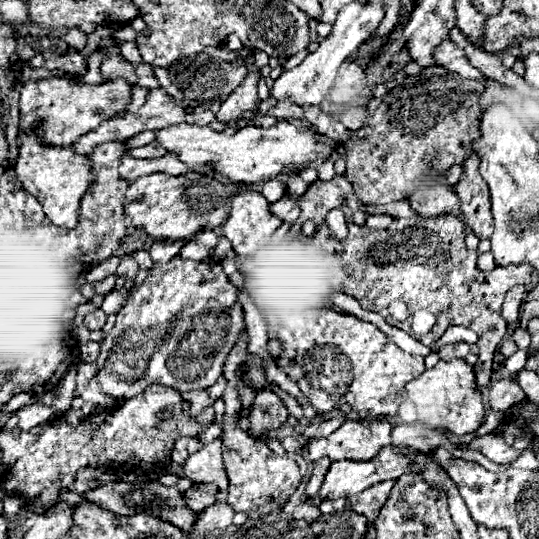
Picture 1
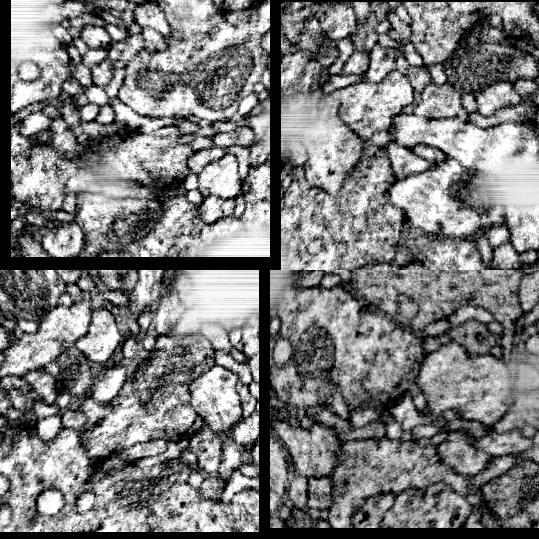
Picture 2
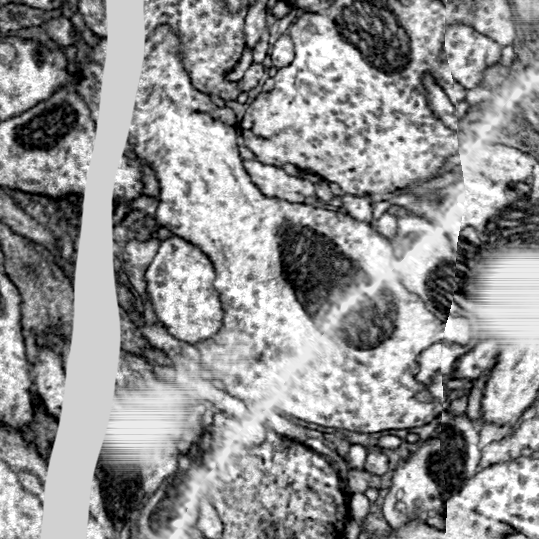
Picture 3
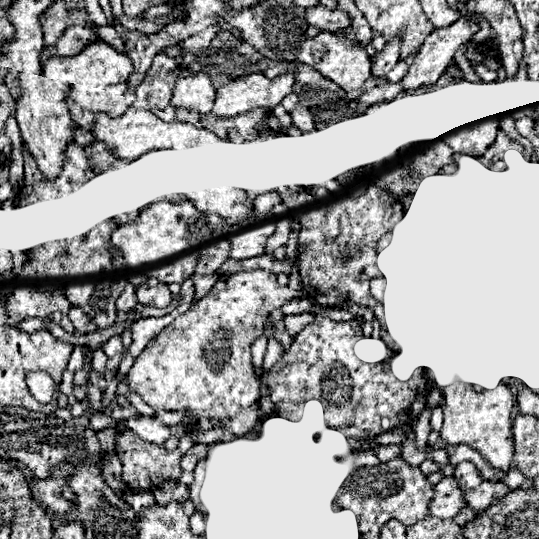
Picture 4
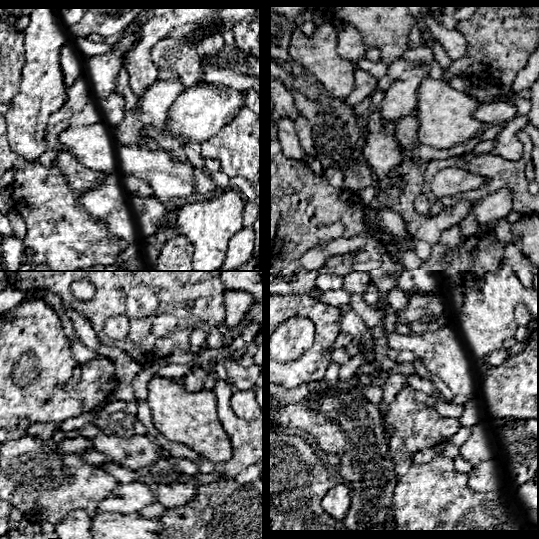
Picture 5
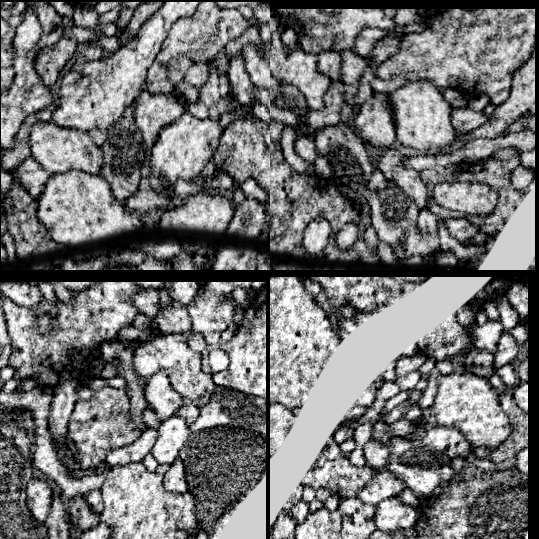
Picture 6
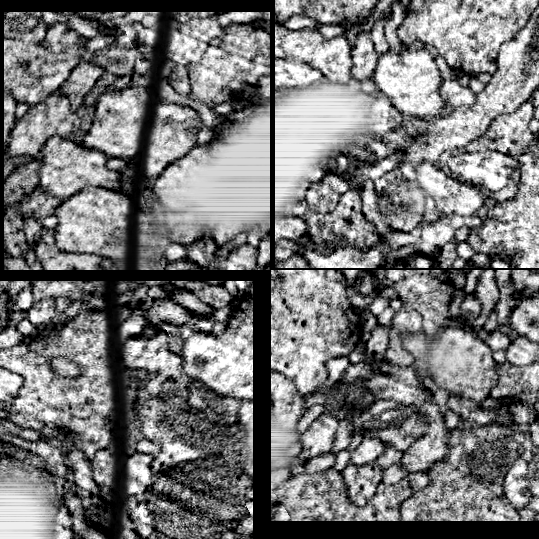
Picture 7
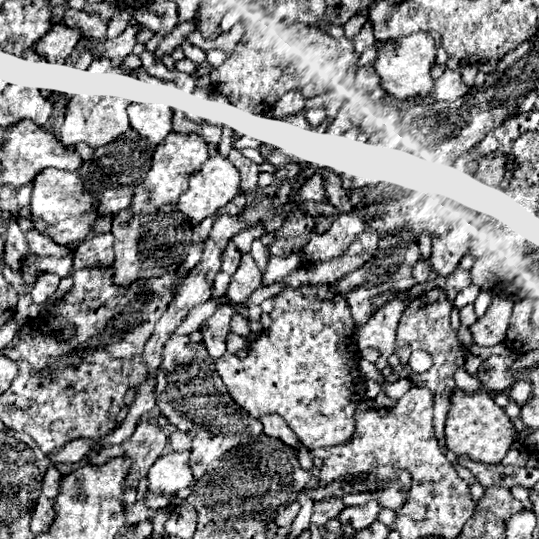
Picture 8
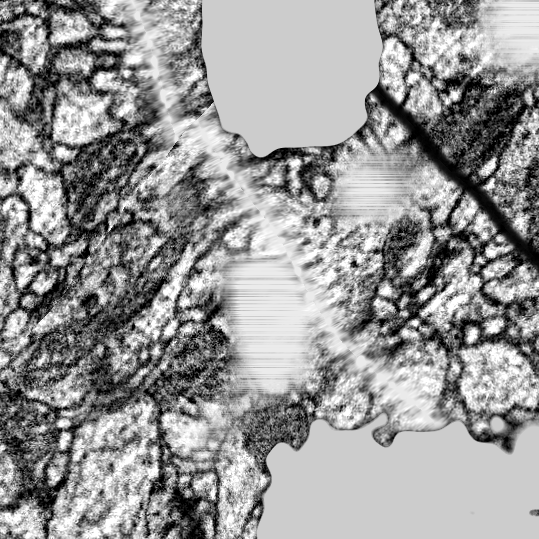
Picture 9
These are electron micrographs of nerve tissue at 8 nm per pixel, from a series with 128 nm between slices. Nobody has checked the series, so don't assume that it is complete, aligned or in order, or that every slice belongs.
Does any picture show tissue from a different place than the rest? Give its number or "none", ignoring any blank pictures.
3

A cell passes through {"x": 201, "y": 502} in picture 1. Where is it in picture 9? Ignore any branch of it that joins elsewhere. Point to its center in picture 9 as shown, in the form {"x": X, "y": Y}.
{"x": 205, "y": 485}

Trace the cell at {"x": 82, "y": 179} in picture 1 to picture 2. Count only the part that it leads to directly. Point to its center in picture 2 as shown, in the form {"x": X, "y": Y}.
{"x": 332, "y": 149}

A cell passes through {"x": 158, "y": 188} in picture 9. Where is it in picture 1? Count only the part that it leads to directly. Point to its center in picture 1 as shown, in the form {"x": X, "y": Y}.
{"x": 307, "y": 84}

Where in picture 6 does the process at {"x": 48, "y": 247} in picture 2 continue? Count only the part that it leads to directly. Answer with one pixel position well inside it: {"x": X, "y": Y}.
{"x": 40, "y": 494}

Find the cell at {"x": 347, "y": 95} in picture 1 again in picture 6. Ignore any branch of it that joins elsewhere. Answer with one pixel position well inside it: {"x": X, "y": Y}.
{"x": 301, "y": 70}

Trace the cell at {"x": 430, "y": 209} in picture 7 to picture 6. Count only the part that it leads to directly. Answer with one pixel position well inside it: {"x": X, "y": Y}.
{"x": 427, "y": 222}

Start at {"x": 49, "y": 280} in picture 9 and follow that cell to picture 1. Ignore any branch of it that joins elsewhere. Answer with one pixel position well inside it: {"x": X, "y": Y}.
{"x": 97, "y": 319}

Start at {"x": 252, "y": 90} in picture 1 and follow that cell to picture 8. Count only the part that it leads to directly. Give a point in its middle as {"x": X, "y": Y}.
{"x": 151, "y": 116}

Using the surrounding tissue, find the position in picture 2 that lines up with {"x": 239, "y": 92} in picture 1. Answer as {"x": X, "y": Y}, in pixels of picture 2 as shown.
{"x": 511, "y": 79}

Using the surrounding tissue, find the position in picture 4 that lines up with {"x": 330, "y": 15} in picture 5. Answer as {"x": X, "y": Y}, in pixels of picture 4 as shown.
{"x": 337, "y": 18}

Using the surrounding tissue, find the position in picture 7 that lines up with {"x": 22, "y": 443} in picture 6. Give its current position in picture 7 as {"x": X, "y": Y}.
{"x": 50, "y": 477}

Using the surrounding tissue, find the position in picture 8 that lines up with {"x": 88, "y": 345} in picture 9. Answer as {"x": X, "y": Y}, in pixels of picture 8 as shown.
{"x": 67, "y": 376}

